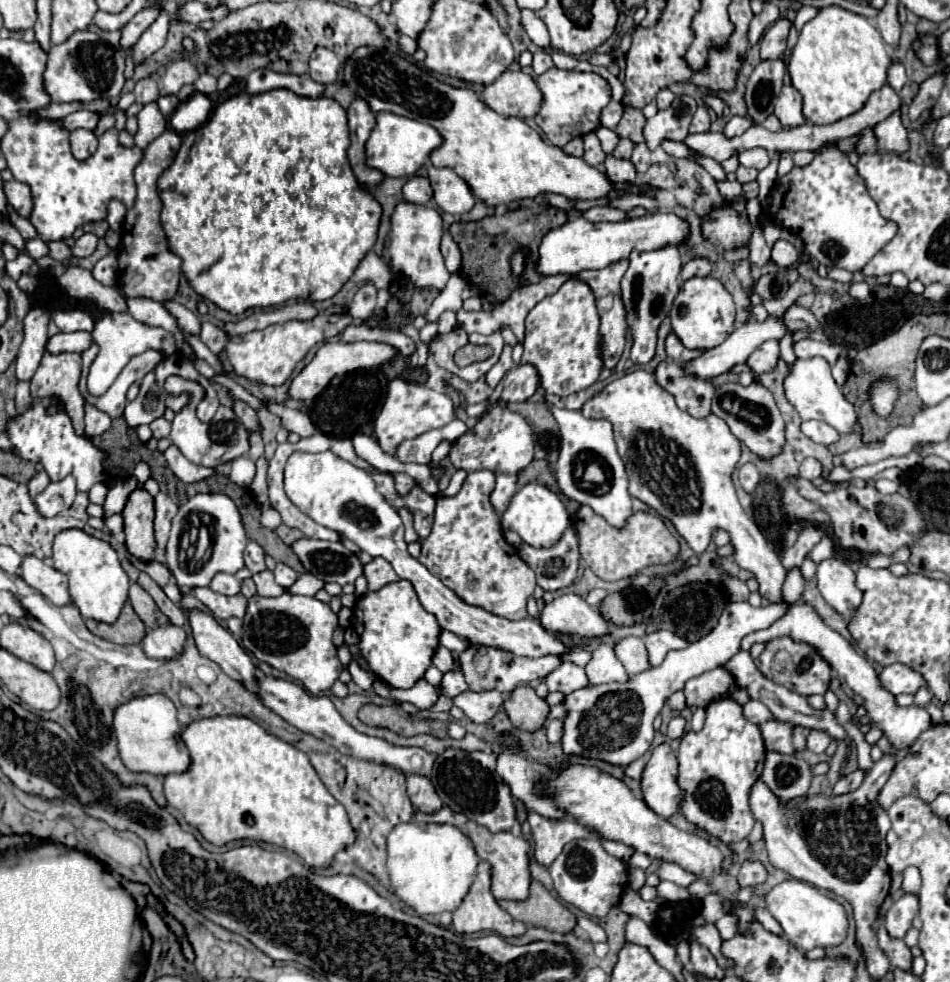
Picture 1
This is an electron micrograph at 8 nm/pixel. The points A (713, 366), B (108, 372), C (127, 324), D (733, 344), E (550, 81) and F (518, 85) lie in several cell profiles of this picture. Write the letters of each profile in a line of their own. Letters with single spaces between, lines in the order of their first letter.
A D
B C
E
F

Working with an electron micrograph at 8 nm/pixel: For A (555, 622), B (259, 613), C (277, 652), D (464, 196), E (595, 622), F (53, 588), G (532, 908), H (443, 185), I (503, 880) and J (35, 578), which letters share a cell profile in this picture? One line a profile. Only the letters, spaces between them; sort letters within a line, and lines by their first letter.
A E
B C
D H
F J
G
I

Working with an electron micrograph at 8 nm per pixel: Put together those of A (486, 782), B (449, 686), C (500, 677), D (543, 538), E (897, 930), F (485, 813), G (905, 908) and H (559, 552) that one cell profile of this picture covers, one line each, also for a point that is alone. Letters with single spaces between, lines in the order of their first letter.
A F
B
C
D
E G
H

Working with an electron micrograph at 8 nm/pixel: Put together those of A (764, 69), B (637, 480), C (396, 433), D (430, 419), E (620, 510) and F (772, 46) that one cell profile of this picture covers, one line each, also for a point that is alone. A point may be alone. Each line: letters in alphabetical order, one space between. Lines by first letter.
A
B
C D
E
F

